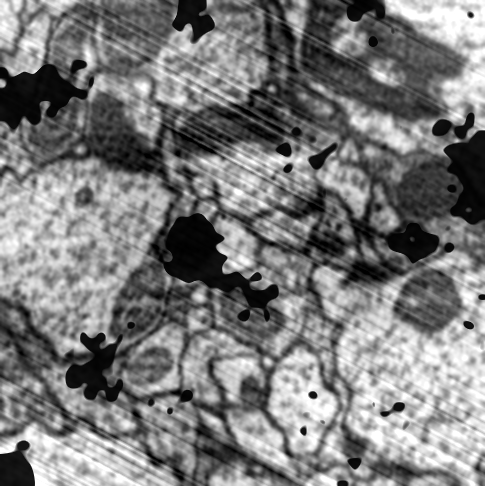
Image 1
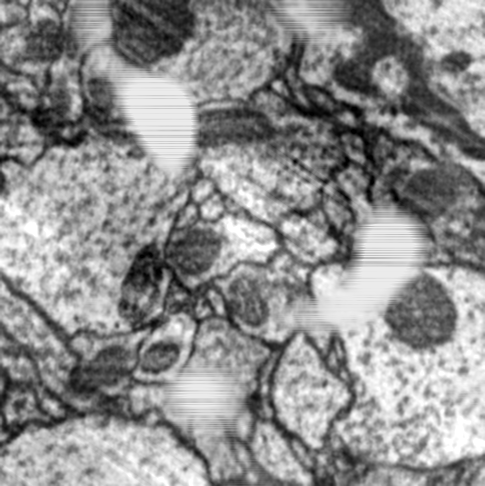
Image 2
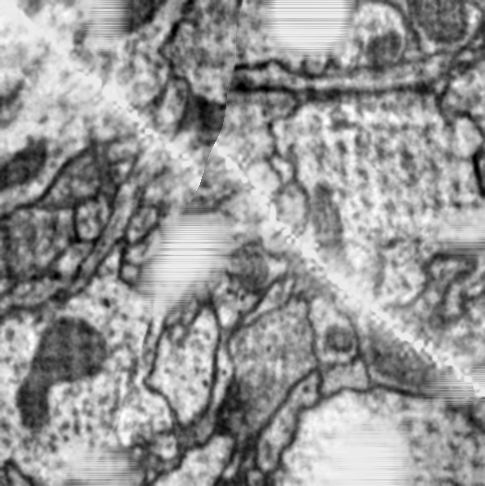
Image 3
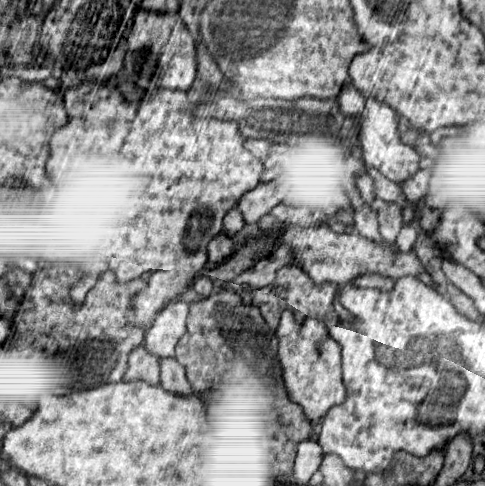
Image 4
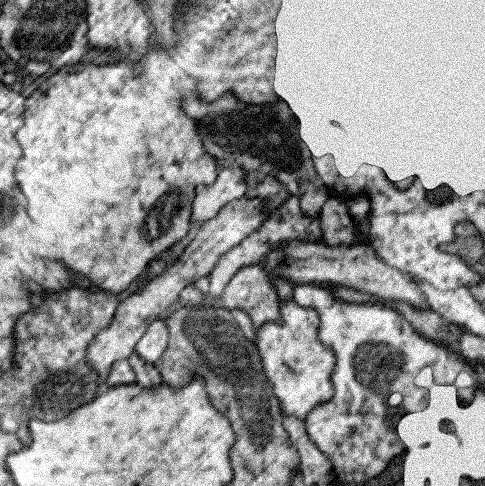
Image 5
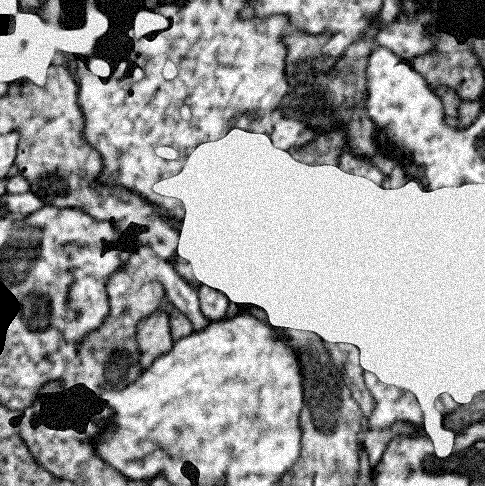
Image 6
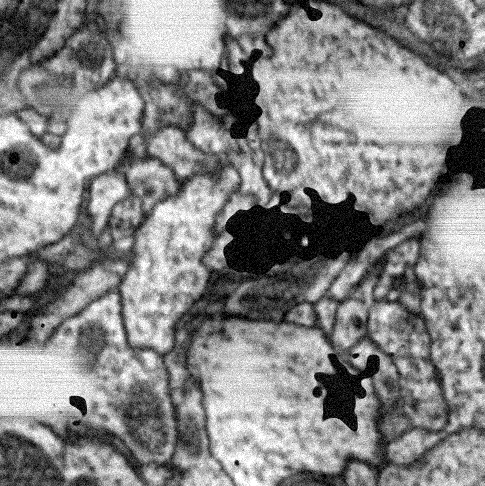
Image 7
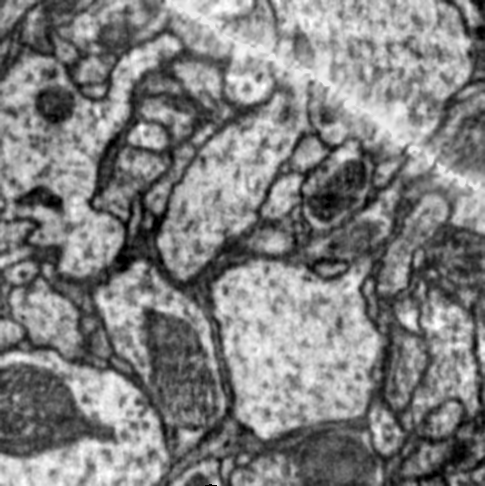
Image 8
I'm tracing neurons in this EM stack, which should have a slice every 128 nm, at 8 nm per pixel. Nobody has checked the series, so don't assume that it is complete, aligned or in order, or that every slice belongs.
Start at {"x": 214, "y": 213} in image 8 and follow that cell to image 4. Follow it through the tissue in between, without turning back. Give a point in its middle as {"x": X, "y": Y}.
{"x": 310, "y": 361}

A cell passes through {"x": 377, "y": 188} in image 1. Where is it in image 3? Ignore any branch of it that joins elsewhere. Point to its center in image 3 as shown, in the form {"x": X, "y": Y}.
{"x": 93, "y": 217}

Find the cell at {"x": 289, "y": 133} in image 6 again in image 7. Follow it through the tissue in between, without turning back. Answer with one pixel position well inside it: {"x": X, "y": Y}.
{"x": 207, "y": 134}

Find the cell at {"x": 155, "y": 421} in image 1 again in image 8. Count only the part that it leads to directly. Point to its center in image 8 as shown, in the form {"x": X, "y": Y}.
{"x": 430, "y": 214}

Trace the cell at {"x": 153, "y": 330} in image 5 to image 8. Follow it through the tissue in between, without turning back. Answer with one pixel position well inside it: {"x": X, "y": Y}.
{"x": 326, "y": 270}

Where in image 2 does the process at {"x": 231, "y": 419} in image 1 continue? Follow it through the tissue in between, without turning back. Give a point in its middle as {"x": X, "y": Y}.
{"x": 270, "y": 448}

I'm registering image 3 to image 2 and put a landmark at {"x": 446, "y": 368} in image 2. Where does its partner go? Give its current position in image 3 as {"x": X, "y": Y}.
{"x": 40, "y": 396}

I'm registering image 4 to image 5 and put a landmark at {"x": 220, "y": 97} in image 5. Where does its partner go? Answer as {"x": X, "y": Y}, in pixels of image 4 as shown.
{"x": 279, "y": 90}

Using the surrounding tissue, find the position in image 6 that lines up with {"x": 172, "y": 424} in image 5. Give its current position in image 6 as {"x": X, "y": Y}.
{"x": 234, "y": 387}

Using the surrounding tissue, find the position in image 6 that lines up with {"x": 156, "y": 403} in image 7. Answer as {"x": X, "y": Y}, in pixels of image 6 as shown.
{"x": 364, "y": 384}

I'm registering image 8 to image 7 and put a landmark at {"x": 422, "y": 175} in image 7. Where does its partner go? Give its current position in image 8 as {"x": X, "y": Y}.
{"x": 451, "y": 137}

